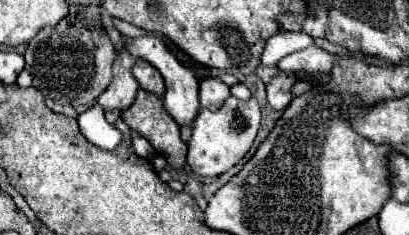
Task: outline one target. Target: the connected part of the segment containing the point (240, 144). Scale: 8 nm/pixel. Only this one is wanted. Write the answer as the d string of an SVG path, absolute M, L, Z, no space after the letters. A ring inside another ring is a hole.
M229 97L219 111L201 109L193 123L193 137L189 141L187 163L201 177L217 177L229 171L235 163L239 163L249 147L253 145L261 121L261 107L255 97L241 101L237 97Z

